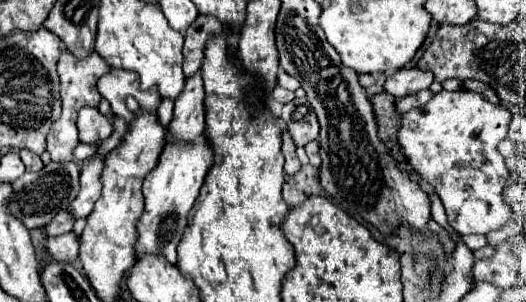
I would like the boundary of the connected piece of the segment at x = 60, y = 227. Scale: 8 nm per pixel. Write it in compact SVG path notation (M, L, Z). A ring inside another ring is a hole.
M63 210L45 226L45 234L47 236L59 236L59 234L67 234L71 228L73 228L71 216L67 216L67 210Z

